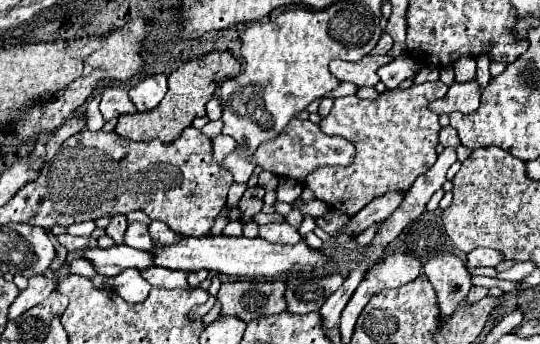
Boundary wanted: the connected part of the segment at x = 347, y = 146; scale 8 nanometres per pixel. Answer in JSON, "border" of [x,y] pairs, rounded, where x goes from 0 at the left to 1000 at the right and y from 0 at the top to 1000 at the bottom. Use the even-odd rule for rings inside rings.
{"border":[[[541,346],[515,398],[485,416],[474,433],[474,445],[467,445],[463,462],[481,491],[500,497],[511,515],[537,515],[537,520],[548,520],[559,532],[574,497],[600,485],[600,480],[641,485],[641,480],[648,480],[648,468],[656,468],[656,456],[659,456],[659,433],[656,433],[652,410],[641,410],[637,398],[611,398],[611,392],[596,387],[589,375],[589,363],[578,352]]]}

